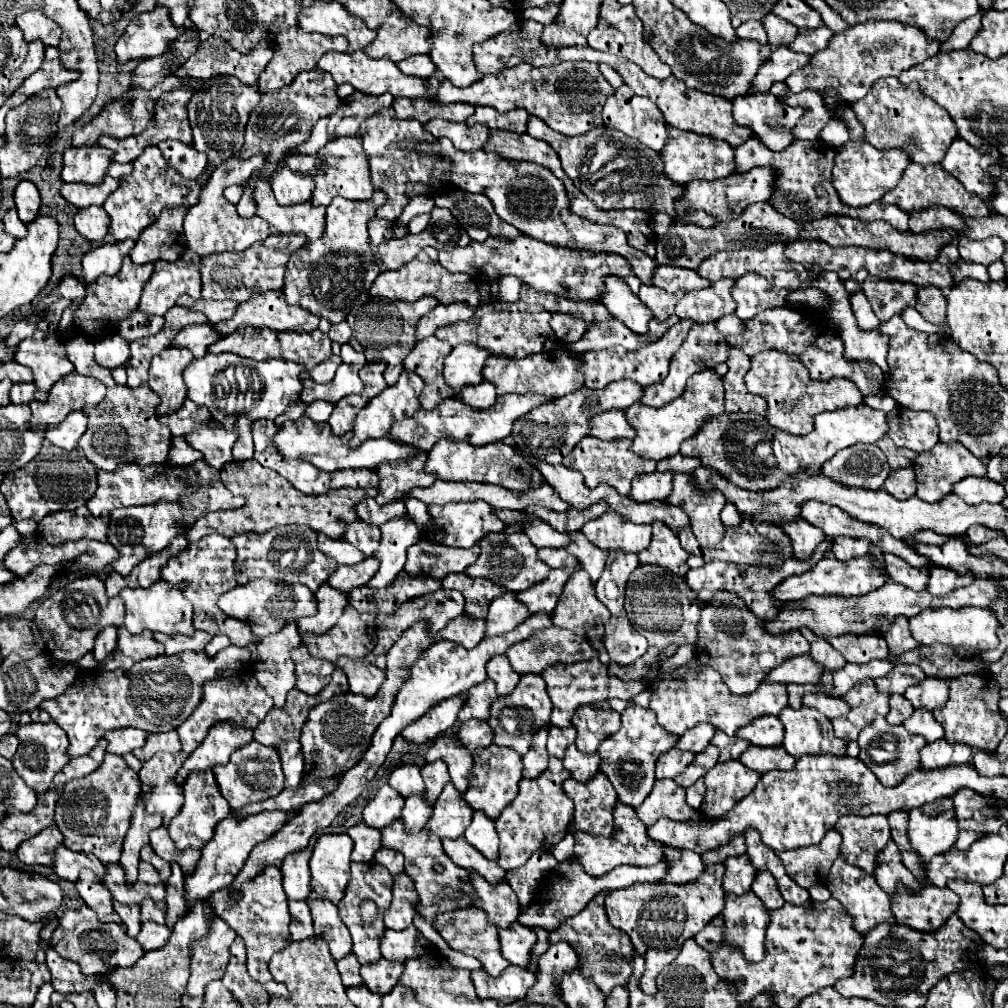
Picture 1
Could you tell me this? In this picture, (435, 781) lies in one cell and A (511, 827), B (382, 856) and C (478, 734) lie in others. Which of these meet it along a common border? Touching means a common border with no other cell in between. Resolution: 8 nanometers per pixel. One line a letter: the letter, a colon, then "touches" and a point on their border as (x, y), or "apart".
A: apart
B: apart
C: apart

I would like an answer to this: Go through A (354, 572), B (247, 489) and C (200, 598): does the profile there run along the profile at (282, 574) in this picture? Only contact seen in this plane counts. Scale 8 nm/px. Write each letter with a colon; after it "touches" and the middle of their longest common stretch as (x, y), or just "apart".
A: touches (331, 572)
B: touches (275, 526)
C: touches (235, 559)

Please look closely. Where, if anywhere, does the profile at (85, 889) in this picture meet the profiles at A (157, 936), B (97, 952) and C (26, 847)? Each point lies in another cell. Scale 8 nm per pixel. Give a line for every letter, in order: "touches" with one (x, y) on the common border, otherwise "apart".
A: apart
B: touches (98, 917)
C: apart

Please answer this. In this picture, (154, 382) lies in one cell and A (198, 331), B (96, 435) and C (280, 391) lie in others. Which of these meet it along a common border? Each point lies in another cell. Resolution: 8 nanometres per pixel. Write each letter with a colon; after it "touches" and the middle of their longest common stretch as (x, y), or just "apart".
A: touches (184, 347)
B: touches (157, 395)
C: touches (183, 378)

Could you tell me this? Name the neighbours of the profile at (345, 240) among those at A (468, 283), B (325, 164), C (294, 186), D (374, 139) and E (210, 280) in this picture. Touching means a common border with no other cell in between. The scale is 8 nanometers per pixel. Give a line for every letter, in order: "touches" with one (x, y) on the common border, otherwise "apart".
A: touches (373, 282)
B: touches (351, 199)
C: apart
D: touches (385, 200)
E: touches (287, 262)

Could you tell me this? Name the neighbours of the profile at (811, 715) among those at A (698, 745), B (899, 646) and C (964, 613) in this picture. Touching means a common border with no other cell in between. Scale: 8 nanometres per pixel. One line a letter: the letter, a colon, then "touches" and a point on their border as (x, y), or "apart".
A: apart
B: apart
C: apart

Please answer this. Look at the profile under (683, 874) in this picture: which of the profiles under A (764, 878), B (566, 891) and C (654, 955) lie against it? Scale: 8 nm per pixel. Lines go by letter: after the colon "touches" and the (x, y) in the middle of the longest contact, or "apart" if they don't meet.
A: apart
B: touches (665, 868)
C: touches (685, 882)

